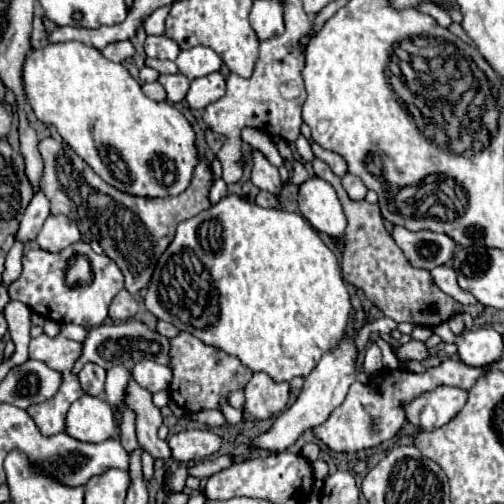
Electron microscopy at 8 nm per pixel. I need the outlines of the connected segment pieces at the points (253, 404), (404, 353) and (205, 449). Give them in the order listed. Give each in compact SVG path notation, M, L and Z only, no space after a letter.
M255 373L245 387L245 421L269 419L287 407L291 385L275 383L267 373Z
M409 341L407 345L401 345L397 349L397 357L407 361L407 359L415 359L415 361L423 361L429 357L429 347L423 341Z
M187 429L181 433L175 433L173 437L167 439L173 459L181 463L199 463L207 459L209 455L217 453L221 447L221 437L217 437L213 431L203 431L203 429Z

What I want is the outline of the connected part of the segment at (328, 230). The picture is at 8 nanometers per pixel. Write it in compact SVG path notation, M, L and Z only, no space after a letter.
M313 175L305 183L301 183L299 209L301 209L301 215L319 233L325 233L337 241L345 235L347 217L335 195L335 189L321 177Z

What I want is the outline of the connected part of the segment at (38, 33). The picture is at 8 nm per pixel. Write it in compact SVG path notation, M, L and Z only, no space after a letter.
M35 17L33 19L33 31L31 31L31 43L33 45L39 45L39 43L43 43L47 39L47 31L45 31L45 27L43 27L43 21L41 21L41 17Z

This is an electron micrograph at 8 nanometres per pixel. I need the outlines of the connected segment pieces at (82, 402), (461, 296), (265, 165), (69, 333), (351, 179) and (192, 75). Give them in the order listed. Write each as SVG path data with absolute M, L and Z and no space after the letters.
M83 395L77 399L65 417L65 431L77 441L101 443L117 435L113 409L101 397Z
M445 265L435 267L435 269L431 271L431 277L433 277L435 285L437 285L443 293L451 295L451 297L453 297L455 301L459 301L461 305L475 305L475 303L477 303L477 299L475 299L469 291L463 291L463 289L457 285L455 271L453 271L451 267L445 267Z
M251 151L253 169L251 169L251 183L263 191L279 193L283 181L279 179L279 169L269 163L269 159L261 151Z
M61 325L61 333L79 343L85 343L85 337L87 337L87 329L81 325Z
M347 173L347 175L341 179L341 183L343 183L343 187L345 187L345 191L347 191L347 195L349 195L351 199L365 199L367 187L363 185L363 181L361 181L359 177Z
M197 45L197 47L191 47L187 51L181 51L175 63L177 63L179 71L187 79L197 79L197 77L203 77L203 75L219 71L223 61L213 49Z

